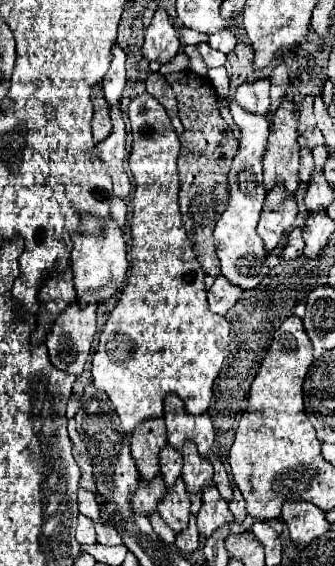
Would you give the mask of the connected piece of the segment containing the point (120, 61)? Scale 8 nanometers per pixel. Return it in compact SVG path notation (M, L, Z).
M114 45L112 47L110 69L104 75L104 79L102 79L102 89L104 89L106 101L110 105L116 105L120 101L124 85L126 85L126 55L124 55L124 51L118 45Z

